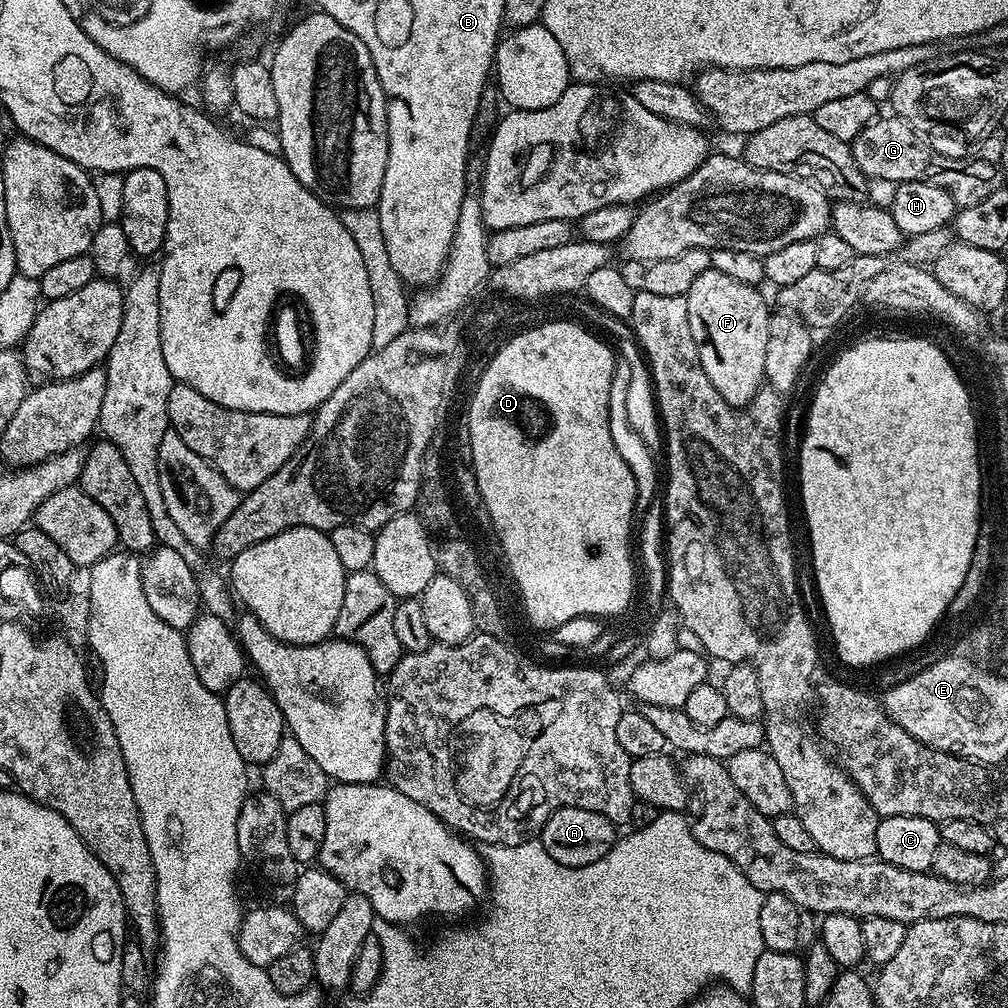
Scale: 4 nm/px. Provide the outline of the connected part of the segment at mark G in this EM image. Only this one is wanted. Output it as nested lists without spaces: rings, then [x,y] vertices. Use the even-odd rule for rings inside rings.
[[[888,114],[885,120],[873,120],[866,130],[862,130],[862,134],[858,134],[858,138],[850,141],[858,170],[862,170],[869,180],[890,178],[890,182],[896,185],[902,182],[934,182],[952,195],[957,209],[974,206],[1001,187],[1002,169],[993,157],[991,160],[988,156],[964,156],[961,160],[955,160],[931,148],[916,132],[919,131],[913,125],[895,114]]]

